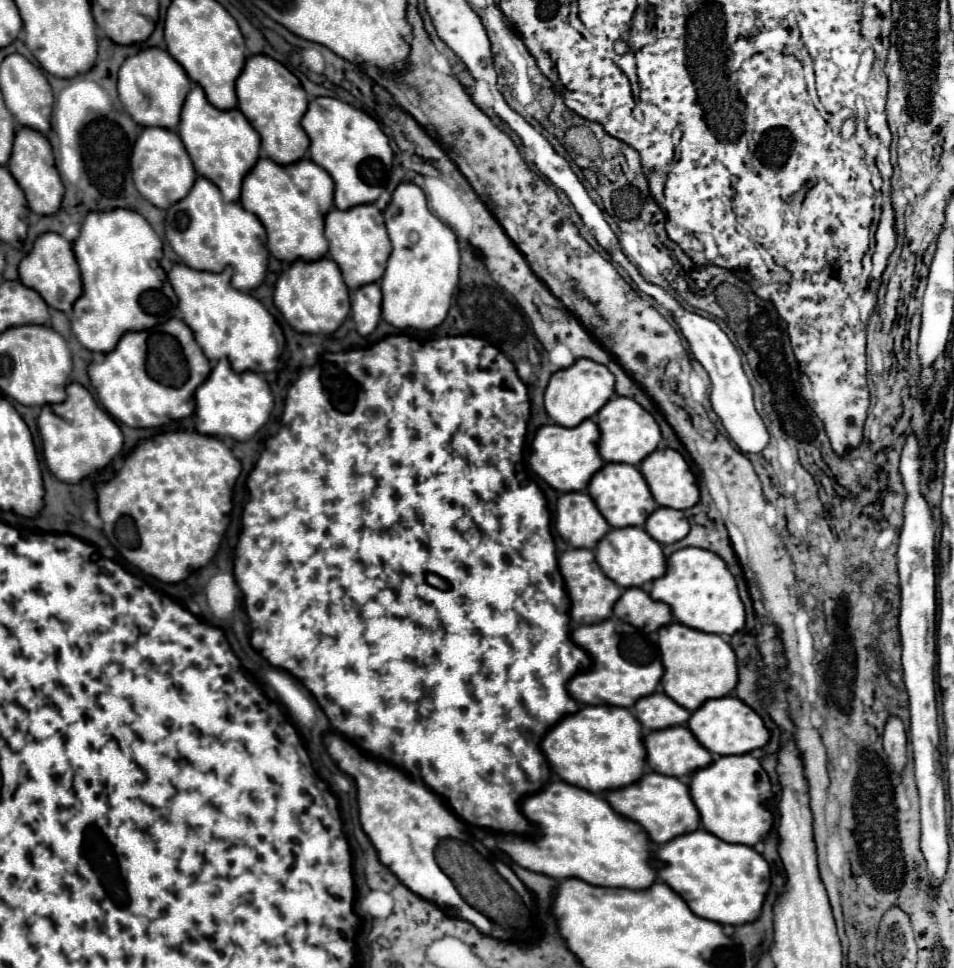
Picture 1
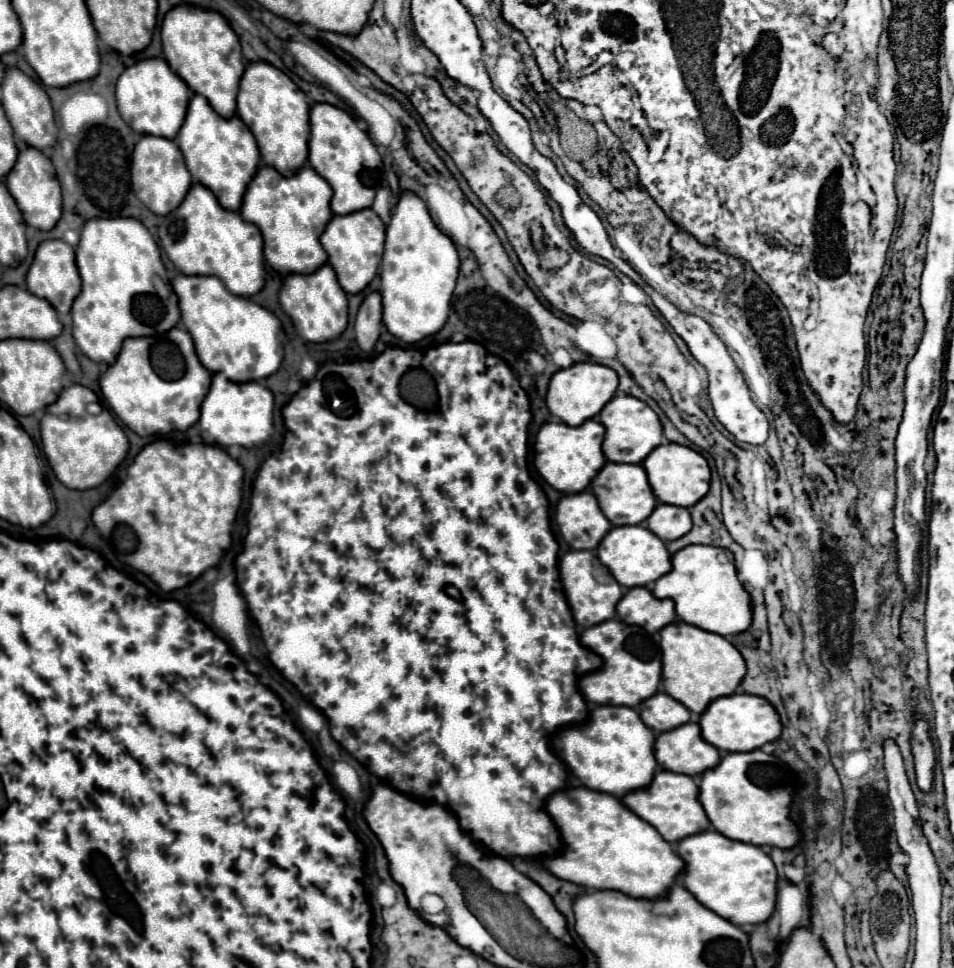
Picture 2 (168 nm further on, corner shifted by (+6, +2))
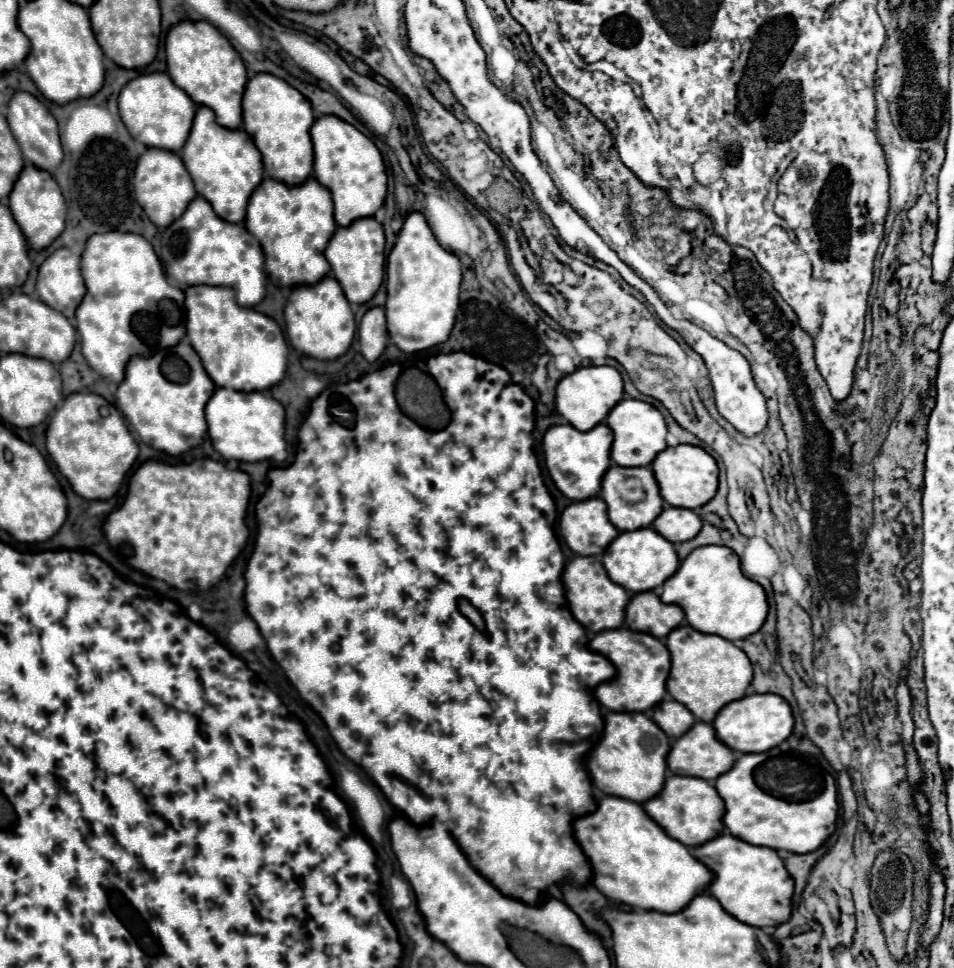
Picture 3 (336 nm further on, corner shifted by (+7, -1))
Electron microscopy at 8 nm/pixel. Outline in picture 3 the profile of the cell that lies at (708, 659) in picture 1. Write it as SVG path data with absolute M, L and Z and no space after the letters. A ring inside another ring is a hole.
M680 625L666 637L666 647L672 657L666 689L672 699L684 703L698 721L712 723L726 703L744 697L752 681L752 665L746 653L724 637L704 635L690 625Z

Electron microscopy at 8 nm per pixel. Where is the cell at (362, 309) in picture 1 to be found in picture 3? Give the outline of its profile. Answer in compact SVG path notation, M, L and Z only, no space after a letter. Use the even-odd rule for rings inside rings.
M372 307L364 313L360 327L358 327L358 339L360 339L360 351L364 359L376 361L388 341L384 307Z

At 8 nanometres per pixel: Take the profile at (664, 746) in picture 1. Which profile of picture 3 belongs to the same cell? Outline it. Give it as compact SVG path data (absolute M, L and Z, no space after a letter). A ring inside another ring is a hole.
M696 721L680 739L676 739L670 745L670 751L666 755L666 763L668 763L668 769L676 775L690 775L690 777L700 777L700 779L712 781L718 775L722 775L724 771L728 771L728 767L732 767L734 755L724 743L720 743L716 739L714 727L710 723Z

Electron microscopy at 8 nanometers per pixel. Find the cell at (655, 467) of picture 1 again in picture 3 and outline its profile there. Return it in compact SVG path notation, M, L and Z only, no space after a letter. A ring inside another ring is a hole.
M694 445L668 447L656 455L656 459L650 463L650 469L656 475L662 499L672 507L684 507L684 509L702 507L714 497L718 489L716 461L702 447Z

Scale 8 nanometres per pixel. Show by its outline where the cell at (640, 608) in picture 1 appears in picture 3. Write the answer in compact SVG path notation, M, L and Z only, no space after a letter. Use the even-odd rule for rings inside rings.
M652 591L636 593L626 605L626 625L632 631L644 631L664 639L684 619L684 611L678 605L666 605Z

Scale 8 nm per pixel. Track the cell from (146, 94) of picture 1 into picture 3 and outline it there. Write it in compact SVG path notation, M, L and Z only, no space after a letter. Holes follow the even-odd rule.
M146 73L138 75L136 79L128 81L118 97L120 117L128 129L128 133L144 143L146 147L158 147L168 151L180 151L184 145L184 139L188 137L188 131L192 127L192 115L196 111L196 105L180 87L172 83L172 79L166 73Z

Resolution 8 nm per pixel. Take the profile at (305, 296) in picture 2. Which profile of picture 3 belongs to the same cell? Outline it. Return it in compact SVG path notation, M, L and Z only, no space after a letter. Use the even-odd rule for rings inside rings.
M326 275L320 283L312 287L308 285L294 287L288 297L284 317L286 317L286 333L288 333L292 347L316 359L326 359L326 361L338 359L340 355L348 351L354 339L356 323L350 311L350 303L342 293L340 283L336 283L332 275Z

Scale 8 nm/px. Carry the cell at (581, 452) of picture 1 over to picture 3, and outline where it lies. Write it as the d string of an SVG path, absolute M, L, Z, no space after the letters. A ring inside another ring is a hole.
M598 423L594 429L580 433L572 425L554 425L546 431L542 439L546 469L552 477L554 485L568 497L568 499L590 499L598 495L600 481L610 467L610 445L612 445L612 429L606 423Z

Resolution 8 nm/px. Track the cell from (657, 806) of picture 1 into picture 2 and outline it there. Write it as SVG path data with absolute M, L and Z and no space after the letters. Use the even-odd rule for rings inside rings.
M661 770L655 774L651 786L623 796L623 804L629 810L633 810L637 816L641 816L645 822L655 826L659 834L671 844L711 828L711 822L699 802L699 786L687 774L675 774L675 772Z

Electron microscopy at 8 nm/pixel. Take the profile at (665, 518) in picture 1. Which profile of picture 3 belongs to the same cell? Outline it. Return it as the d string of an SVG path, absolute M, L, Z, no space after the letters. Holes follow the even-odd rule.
M666 507L652 523L652 527L670 543L682 543L698 535L702 521L690 509Z

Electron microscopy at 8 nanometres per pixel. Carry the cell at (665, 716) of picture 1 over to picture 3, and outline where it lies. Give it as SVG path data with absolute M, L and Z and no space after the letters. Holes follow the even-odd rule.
M664 699L662 703L658 703L652 709L650 717L670 739L684 735L696 721L694 715L682 703L674 701L674 699Z

